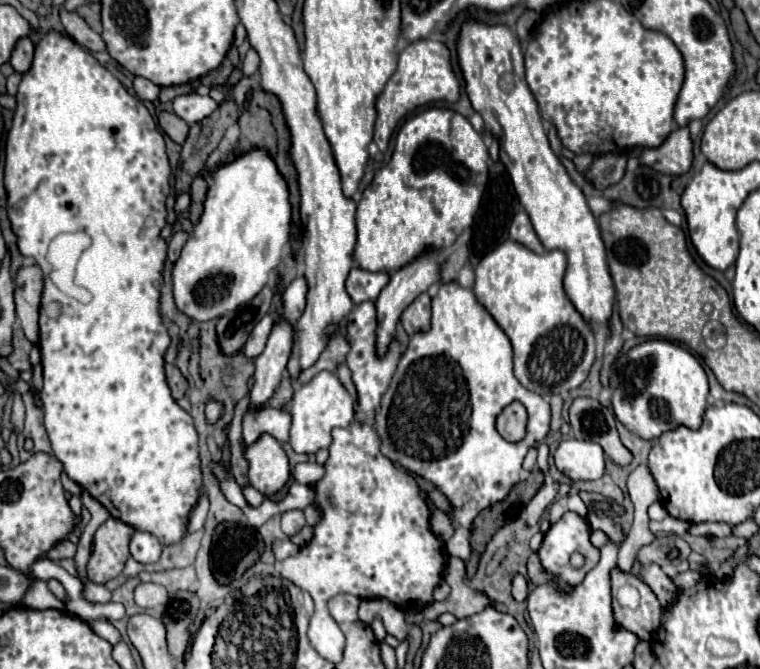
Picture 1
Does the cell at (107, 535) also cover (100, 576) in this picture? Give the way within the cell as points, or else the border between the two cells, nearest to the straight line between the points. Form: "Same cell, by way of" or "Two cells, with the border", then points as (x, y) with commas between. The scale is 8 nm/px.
Same cell, by way of (104, 547)

